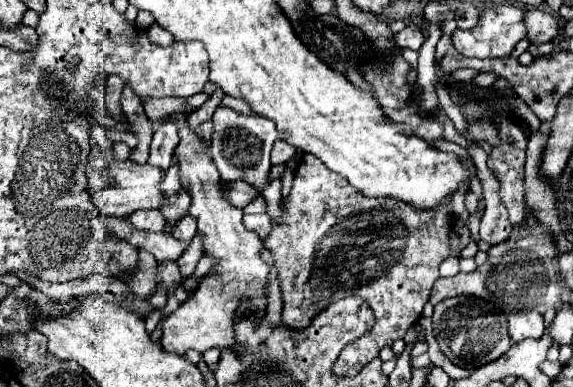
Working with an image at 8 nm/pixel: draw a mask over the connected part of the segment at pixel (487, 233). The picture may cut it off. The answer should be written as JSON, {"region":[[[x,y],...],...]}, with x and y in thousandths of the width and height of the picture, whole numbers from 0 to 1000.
{"region":[[[839,380],[818,385],[818,395],[822,395],[822,411],[832,432],[832,457],[839,463],[843,509],[846,509],[846,556],[839,561],[836,607],[843,623],[864,633],[864,628],[874,628],[888,612],[892,581],[885,566],[885,540],[878,535],[878,525],[867,504],[867,463],[850,437],[850,395]]]}

